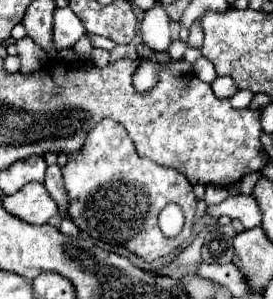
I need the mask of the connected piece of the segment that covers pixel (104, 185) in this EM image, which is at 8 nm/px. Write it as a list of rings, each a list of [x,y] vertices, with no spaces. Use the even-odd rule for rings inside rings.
[[[112,119],[100,121],[90,131],[82,151],[62,167],[62,177],[70,195],[70,219],[92,239],[122,245],[144,261],[156,261],[174,253],[190,237],[196,209],[190,183],[174,169],[140,159],[126,129]],[[168,203],[180,205],[186,217],[176,237],[166,237],[158,227],[158,215]]]

